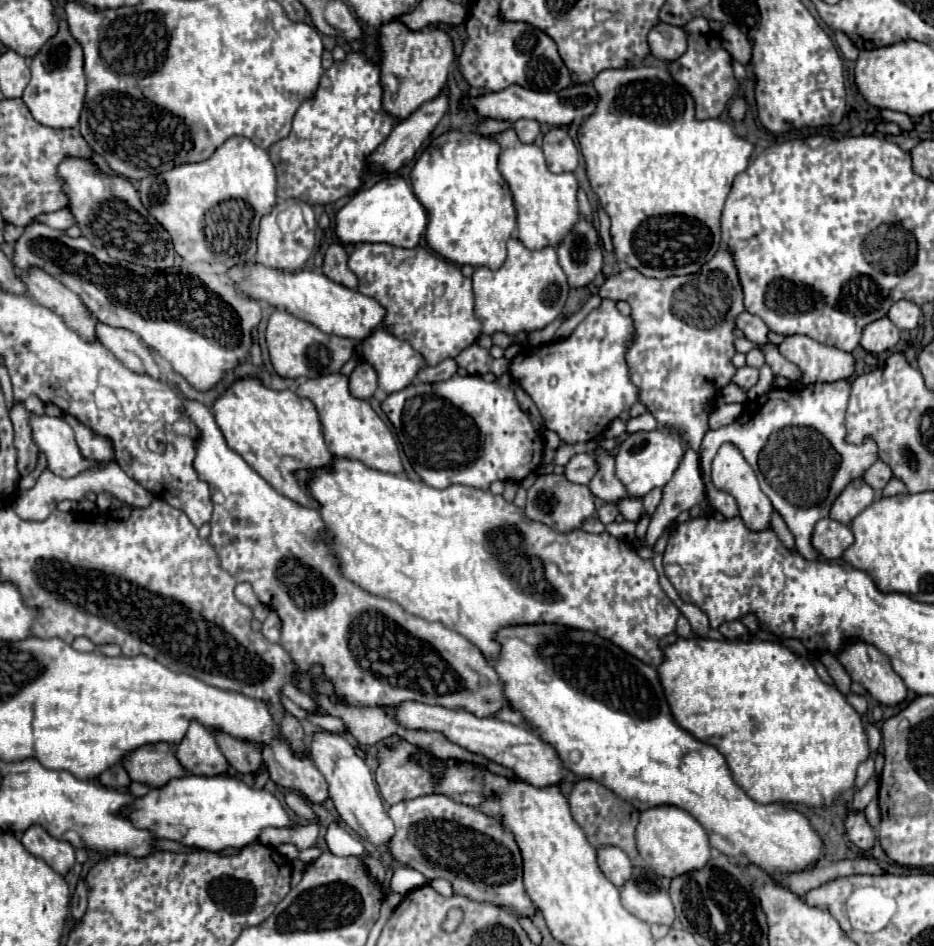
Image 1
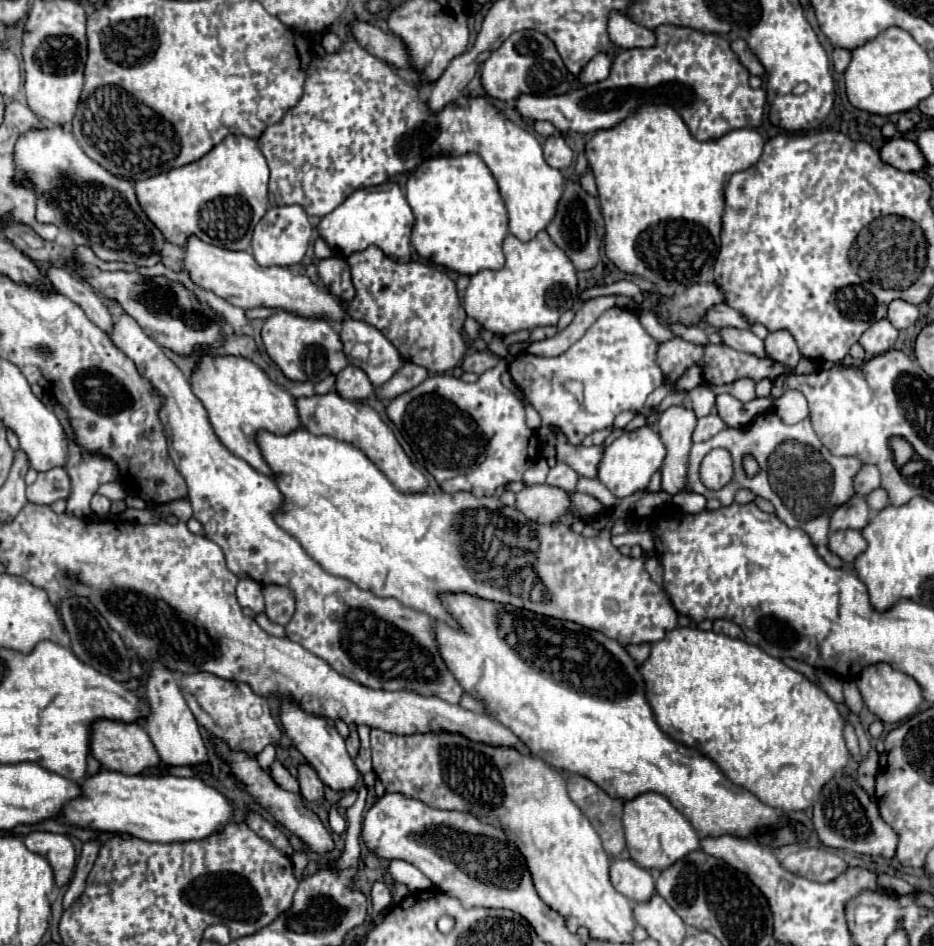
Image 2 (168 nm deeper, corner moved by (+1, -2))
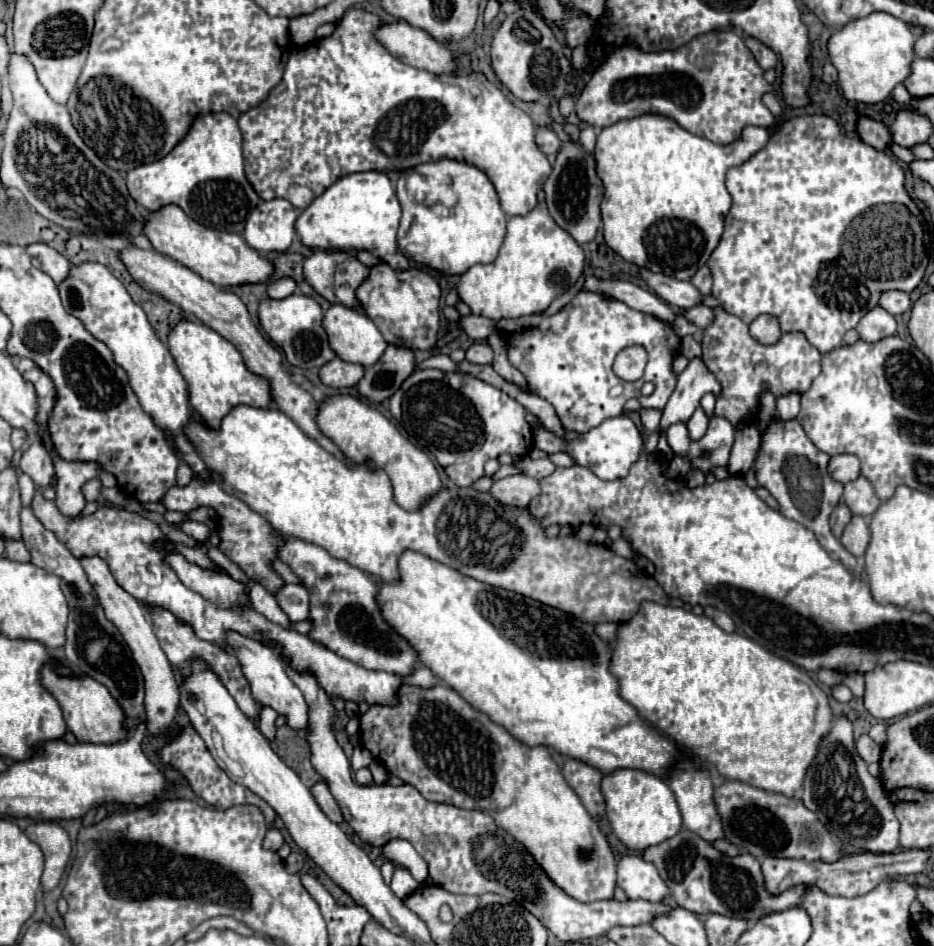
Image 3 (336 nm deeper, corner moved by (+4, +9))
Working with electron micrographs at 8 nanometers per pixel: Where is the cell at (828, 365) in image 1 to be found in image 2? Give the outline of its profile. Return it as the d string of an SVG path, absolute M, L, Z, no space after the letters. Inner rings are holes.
M783 329L775 331L775 333L769 333L763 343L765 343L765 353L771 359L775 359L779 363L785 363L787 367L795 367L797 365L801 353L799 353L791 333L787 333Z

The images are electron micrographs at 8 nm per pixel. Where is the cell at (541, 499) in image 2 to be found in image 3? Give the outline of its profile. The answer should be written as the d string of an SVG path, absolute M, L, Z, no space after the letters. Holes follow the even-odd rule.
M526 474L506 476L506 478L494 482L490 494L506 506L526 508L532 502L532 498L536 498L536 494L540 494L540 482L534 478L528 478Z

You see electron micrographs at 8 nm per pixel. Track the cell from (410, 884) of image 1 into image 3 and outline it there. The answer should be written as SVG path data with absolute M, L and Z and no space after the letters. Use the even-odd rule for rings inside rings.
M390 840L384 848L382 854L386 860L390 860L396 866L406 868L414 880L424 882L428 878L428 864L426 860L414 850L414 846L406 840Z

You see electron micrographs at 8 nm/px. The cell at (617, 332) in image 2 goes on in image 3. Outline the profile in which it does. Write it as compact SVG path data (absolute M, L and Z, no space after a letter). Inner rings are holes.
M578 292L570 304L566 304L560 312L556 312L550 318L540 316L540 314L532 314L532 316L524 316L524 318L518 318L518 320L500 320L500 330L502 330L502 336L508 342L508 360L510 360L510 364L514 364L524 374L528 388L532 392L536 392L538 396L548 398L548 402L556 408L562 424L564 424L564 418L568 418L568 410L576 408L576 432L580 432L580 434L588 432L590 428L602 424L608 418L620 416L622 410L624 410L624 402L628 398L638 398L644 408L662 410L666 406L670 394L674 392L676 374L672 372L672 360L676 356L676 346L680 350L680 338L674 334L670 324L666 324L666 322L662 322L662 320L658 320L650 314L642 314L638 310L632 310L624 302L610 300L610 298L604 298L604 296L594 294L594 292ZM626 346L642 346L648 352L646 372L644 372L642 380L636 382L636 384L622 382L612 372L612 362L614 362L616 354ZM642 382L654 382L656 392L652 396L646 396L646 398L640 396L638 388L640 388ZM616 384L624 386L624 394L618 396L618 398L610 398L608 390ZM588 420L594 420L594 424L590 428L586 426Z

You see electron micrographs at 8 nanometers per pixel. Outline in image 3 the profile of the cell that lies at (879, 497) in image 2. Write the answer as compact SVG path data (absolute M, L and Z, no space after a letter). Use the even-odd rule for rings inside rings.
M860 476L858 480L848 482L844 486L844 496L842 498L850 506L852 514L860 514L860 516L870 516L880 506L880 500L876 498L876 492L872 490L872 484L864 476Z

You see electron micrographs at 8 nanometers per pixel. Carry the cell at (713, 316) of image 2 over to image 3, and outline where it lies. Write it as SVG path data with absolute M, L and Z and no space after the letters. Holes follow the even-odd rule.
M642 270L642 278L662 300L682 310L698 306L706 298L704 294L700 294L700 290L696 290L696 286L692 286L692 282L682 282L666 274L654 274L648 270Z

